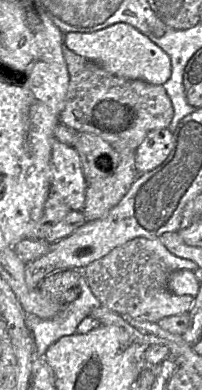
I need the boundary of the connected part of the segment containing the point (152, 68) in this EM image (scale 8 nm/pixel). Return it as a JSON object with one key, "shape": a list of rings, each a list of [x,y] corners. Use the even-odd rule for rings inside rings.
{"shape":[[[115,23],[90,33],[66,33],[64,45],[77,55],[97,63],[107,72],[122,78],[163,85],[171,75],[169,55],[139,30],[127,23]]]}

